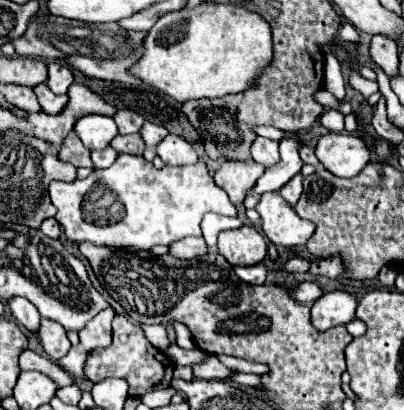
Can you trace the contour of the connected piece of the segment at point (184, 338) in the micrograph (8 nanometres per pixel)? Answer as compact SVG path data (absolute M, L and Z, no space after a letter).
M170 321L169 323L174 328L177 345L188 350L195 348L195 344L192 340L192 334L184 324L176 321Z

